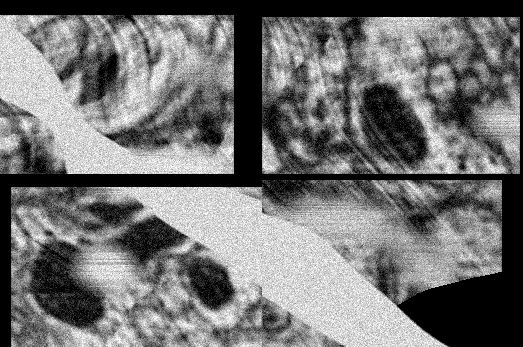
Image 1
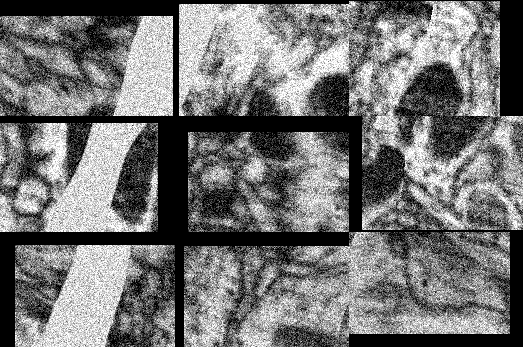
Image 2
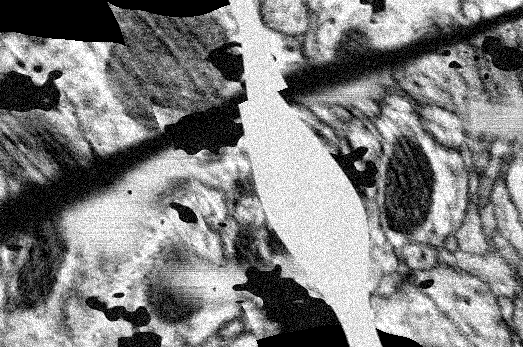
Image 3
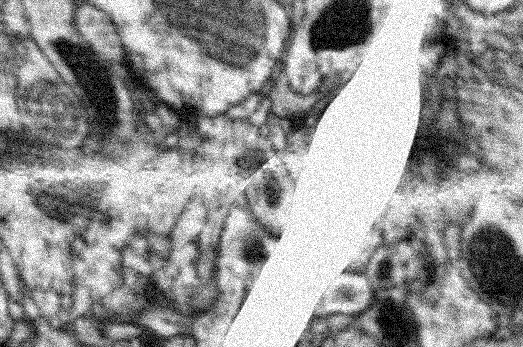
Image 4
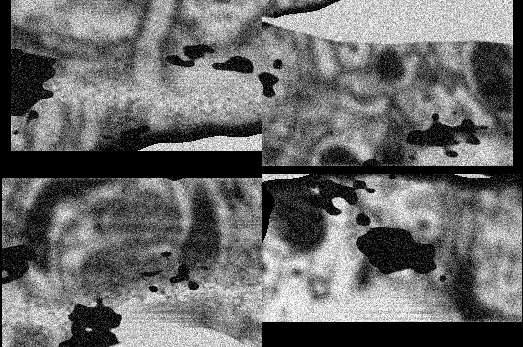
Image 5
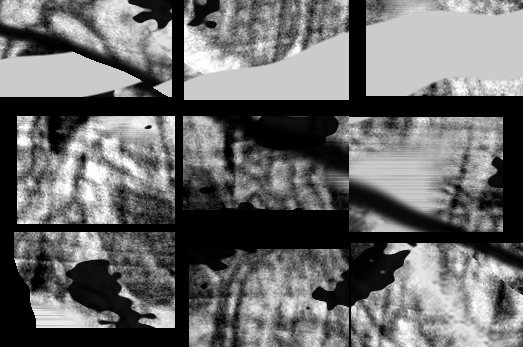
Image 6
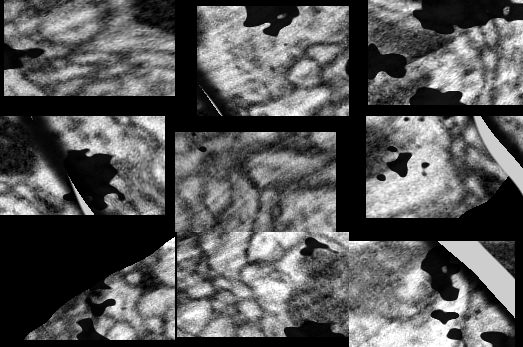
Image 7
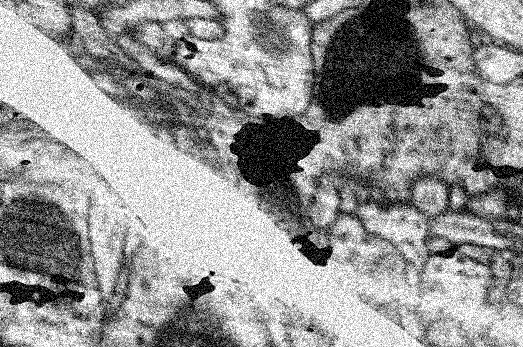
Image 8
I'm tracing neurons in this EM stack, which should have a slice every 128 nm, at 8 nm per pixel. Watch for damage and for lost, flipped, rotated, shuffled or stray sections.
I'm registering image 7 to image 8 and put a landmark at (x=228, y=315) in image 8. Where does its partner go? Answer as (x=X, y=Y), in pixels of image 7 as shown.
(x=1, y=209)

